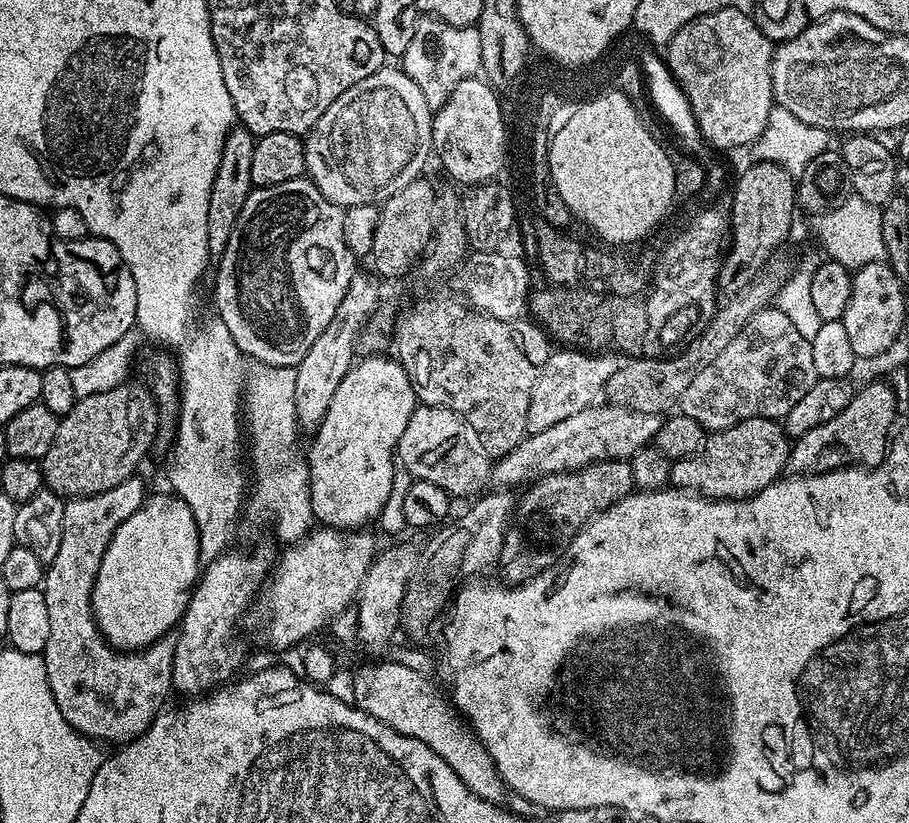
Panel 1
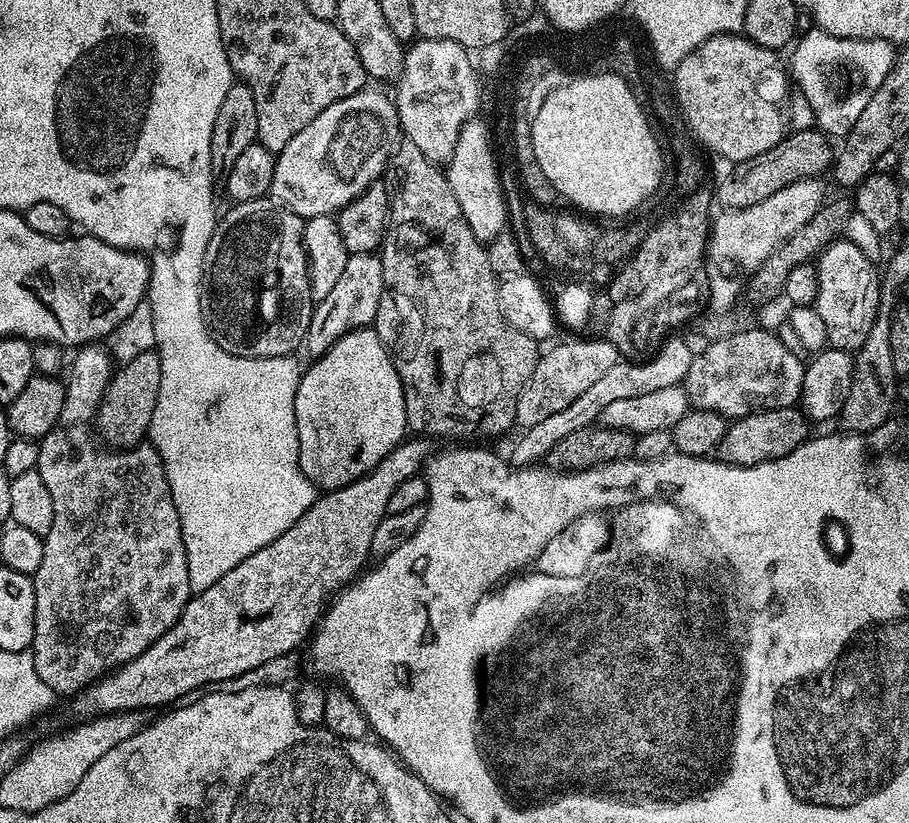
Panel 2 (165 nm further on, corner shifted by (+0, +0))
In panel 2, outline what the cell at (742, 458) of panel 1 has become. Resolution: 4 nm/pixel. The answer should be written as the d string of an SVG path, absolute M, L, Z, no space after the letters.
M799 407L767 408L761 412L751 412L749 416L733 419L729 423L722 442L717 446L715 455L725 464L738 466L758 466L790 454L797 446L809 439L810 421Z

